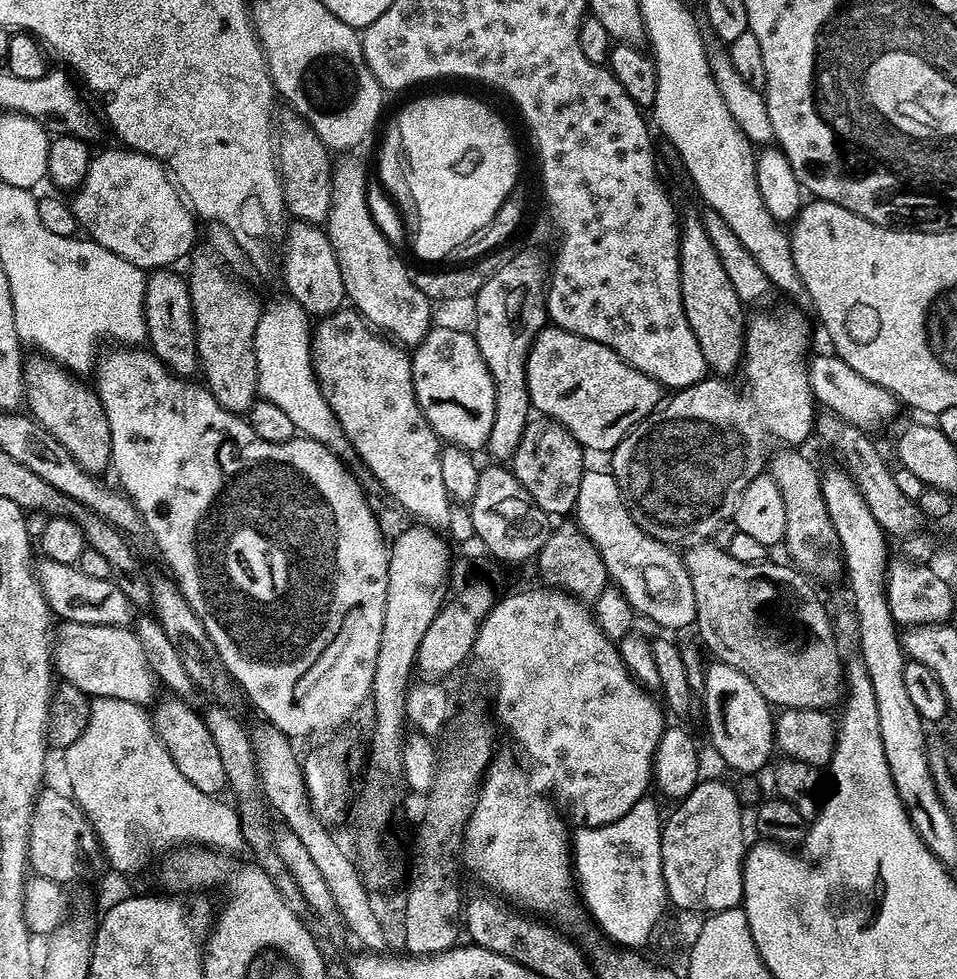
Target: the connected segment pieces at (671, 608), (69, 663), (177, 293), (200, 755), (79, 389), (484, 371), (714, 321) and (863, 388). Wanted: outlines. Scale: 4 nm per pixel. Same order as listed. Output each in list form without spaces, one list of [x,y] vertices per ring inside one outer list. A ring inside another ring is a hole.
[[[585,471],[578,486],[574,520],[599,550],[609,577],[615,581],[631,605],[652,603],[648,616],[664,628],[691,629],[695,625],[694,586],[690,582],[690,574],[681,553],[673,545],[663,544],[646,534],[638,522],[634,522],[628,505],[624,503],[619,482],[611,471]]]
[[[64,622],[60,628],[60,633],[57,631],[54,636],[54,668],[59,679],[65,680],[65,685],[77,688],[79,692],[92,698],[98,696],[120,698],[126,702],[146,706],[152,695],[155,694],[156,688],[158,689],[158,681],[151,669],[148,668],[136,633],[131,627],[119,624],[98,624],[95,622],[73,624]]]
[[[155,269],[146,279],[145,288],[140,288],[138,298],[130,298],[128,300],[138,300],[138,306],[144,311],[146,335],[149,349],[155,353],[157,358],[167,365],[171,372],[181,378],[190,378],[194,376],[194,372],[199,371],[199,360],[197,358],[197,342],[195,335],[195,324],[192,320],[192,303],[190,302],[190,294],[187,281],[172,273],[171,269]]]
[[[168,699],[165,704],[157,706],[156,712],[151,713],[152,725],[156,728],[162,746],[166,746],[170,758],[174,758],[174,766],[178,766],[178,770],[182,770],[182,774],[186,774],[186,778],[198,786],[198,790],[211,796],[220,794],[220,791],[225,791],[228,780],[222,768],[221,755],[214,744],[213,735],[206,728],[203,715],[199,711],[196,713],[189,701]]]
[[[48,358],[40,360],[28,360],[24,365],[24,395],[26,408],[33,420],[40,424],[78,462],[83,472],[97,474],[96,472],[108,472],[112,462],[112,439],[110,438],[110,422],[106,422],[106,410],[102,406],[100,397],[91,387],[83,384],[83,379],[77,378],[67,368],[61,367]]]
[[[429,327],[411,353],[416,401],[441,441],[465,450],[482,448],[494,426],[494,378],[471,331],[436,327]]]
[[[688,210],[680,216],[680,274],[683,310],[690,328],[702,349],[709,369],[717,375],[730,376],[743,361],[746,339],[746,315],[731,285],[730,278],[719,261],[718,252],[706,234],[703,217],[697,210]]]
[[[829,354],[829,356],[811,357],[808,366],[808,377],[812,387],[812,395],[825,409],[831,410],[846,423],[850,423],[855,428],[862,429],[869,434],[875,433],[875,428],[883,420],[892,420],[896,416],[898,401],[882,386],[862,378],[858,370],[854,370],[841,356]]]

